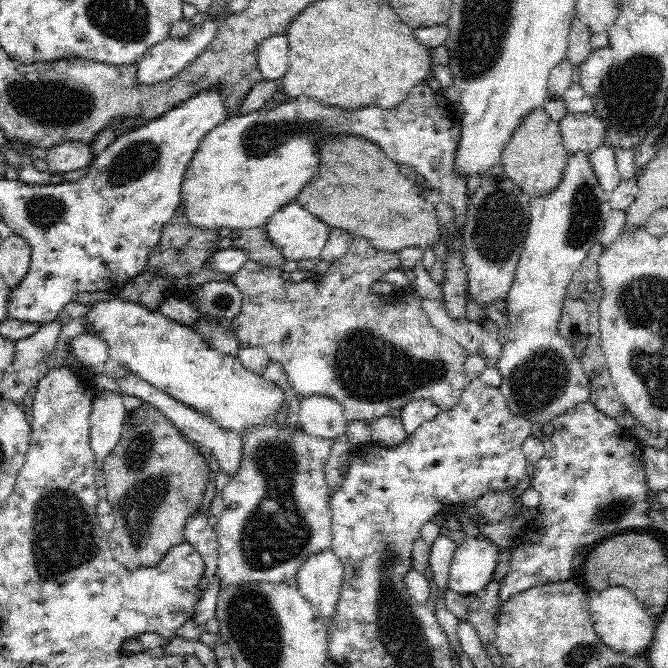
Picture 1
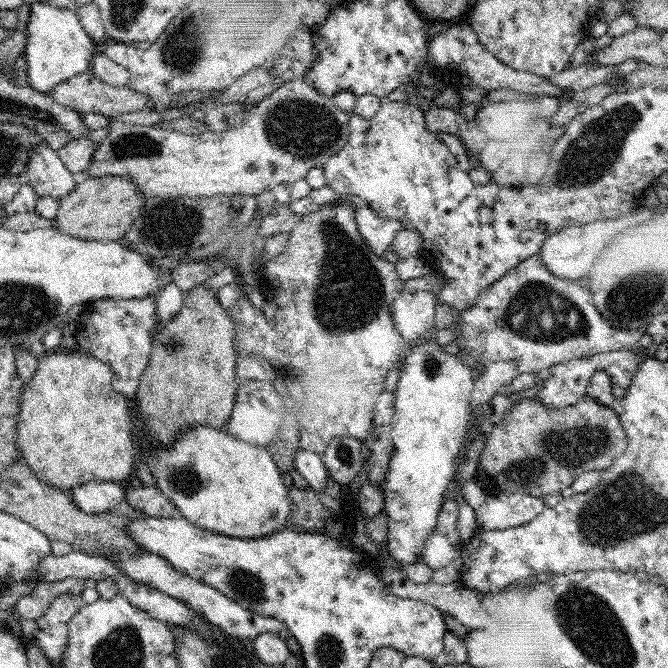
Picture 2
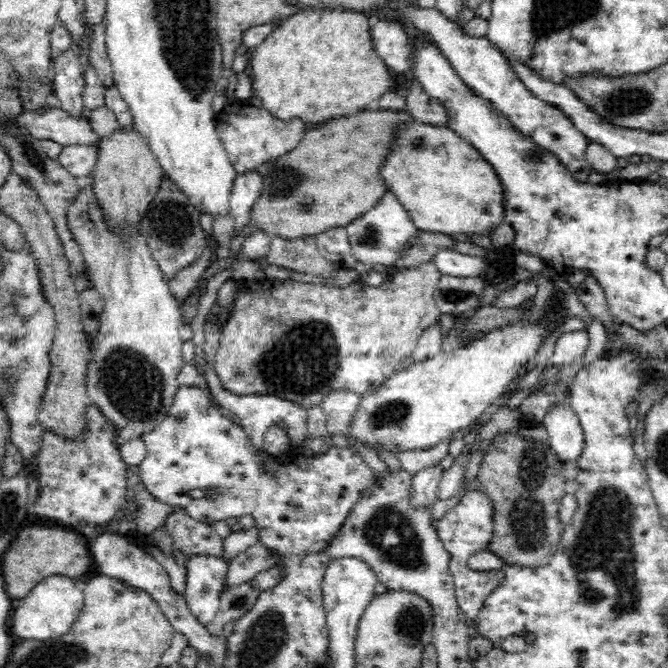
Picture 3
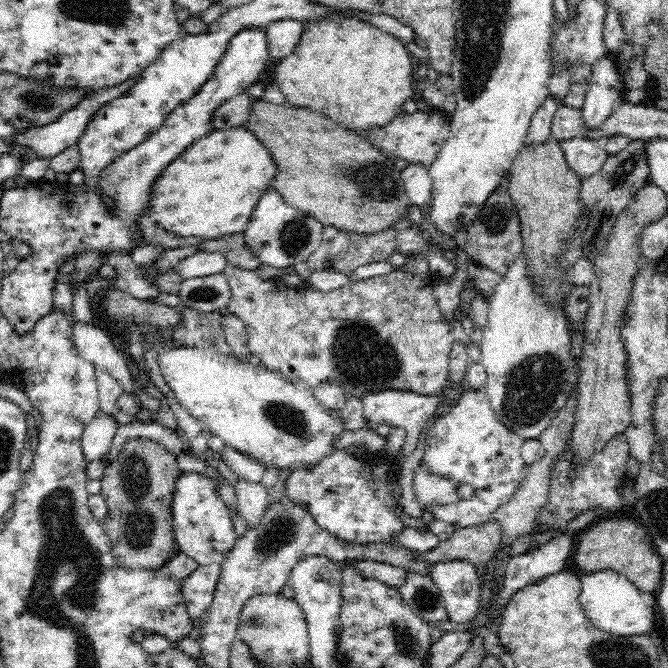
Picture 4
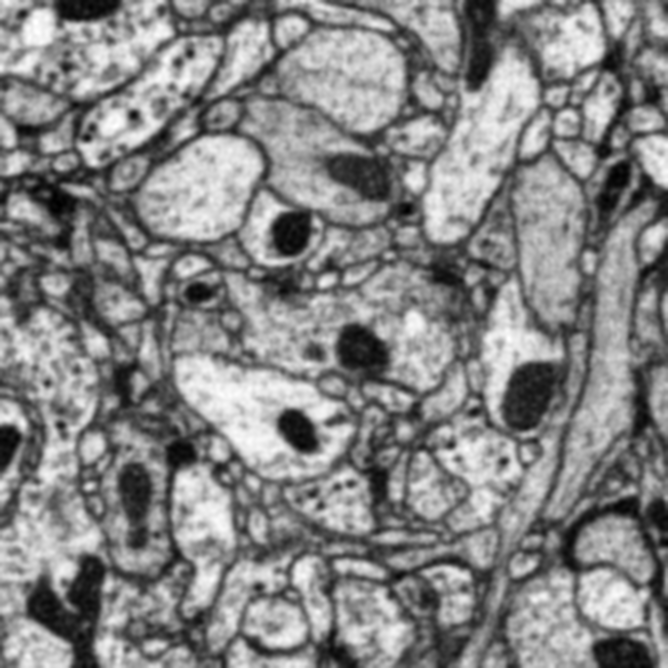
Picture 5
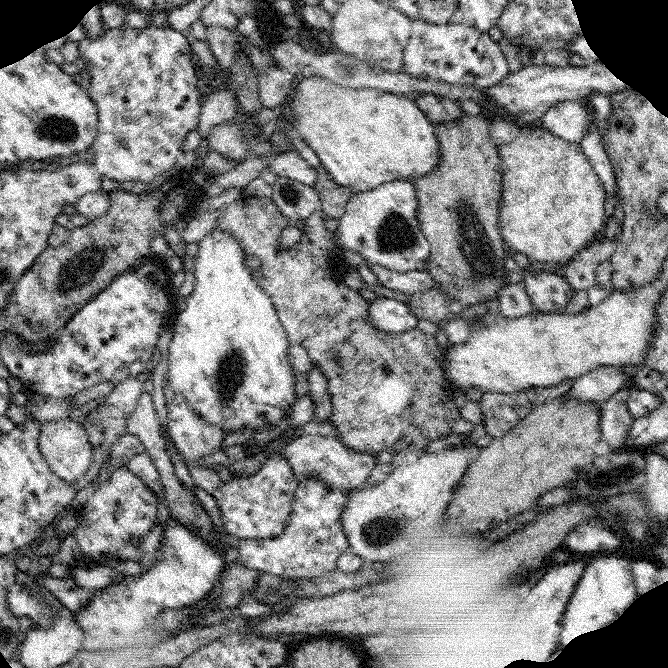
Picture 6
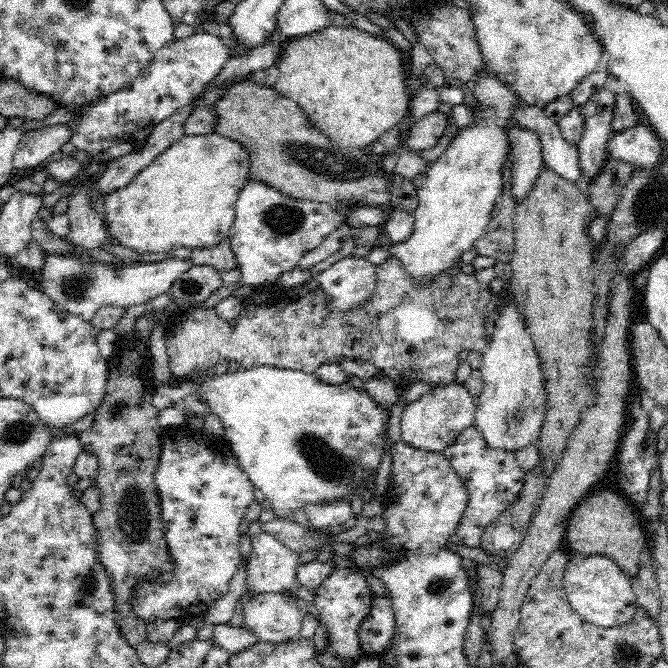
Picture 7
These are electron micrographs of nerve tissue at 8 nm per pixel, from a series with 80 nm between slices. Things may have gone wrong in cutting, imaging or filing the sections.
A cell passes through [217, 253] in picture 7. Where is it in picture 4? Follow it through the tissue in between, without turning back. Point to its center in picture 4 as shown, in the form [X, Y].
[234, 248]

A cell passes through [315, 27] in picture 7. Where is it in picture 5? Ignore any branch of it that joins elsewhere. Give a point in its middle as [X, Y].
[288, 28]

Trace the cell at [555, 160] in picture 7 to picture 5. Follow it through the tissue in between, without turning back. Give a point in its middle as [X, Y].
[581, 159]

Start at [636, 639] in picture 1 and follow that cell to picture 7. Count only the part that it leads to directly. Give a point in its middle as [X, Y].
[598, 590]

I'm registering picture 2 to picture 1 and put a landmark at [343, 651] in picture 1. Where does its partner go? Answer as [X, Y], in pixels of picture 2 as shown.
[624, 206]

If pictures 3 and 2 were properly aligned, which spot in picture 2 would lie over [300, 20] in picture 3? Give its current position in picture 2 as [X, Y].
[31, 422]

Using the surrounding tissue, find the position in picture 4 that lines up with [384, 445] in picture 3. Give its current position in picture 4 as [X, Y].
[283, 445]

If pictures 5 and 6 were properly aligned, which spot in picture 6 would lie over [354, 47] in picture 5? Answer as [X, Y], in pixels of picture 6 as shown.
[579, 184]

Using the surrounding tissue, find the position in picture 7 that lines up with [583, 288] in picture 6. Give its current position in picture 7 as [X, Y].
[441, 105]

